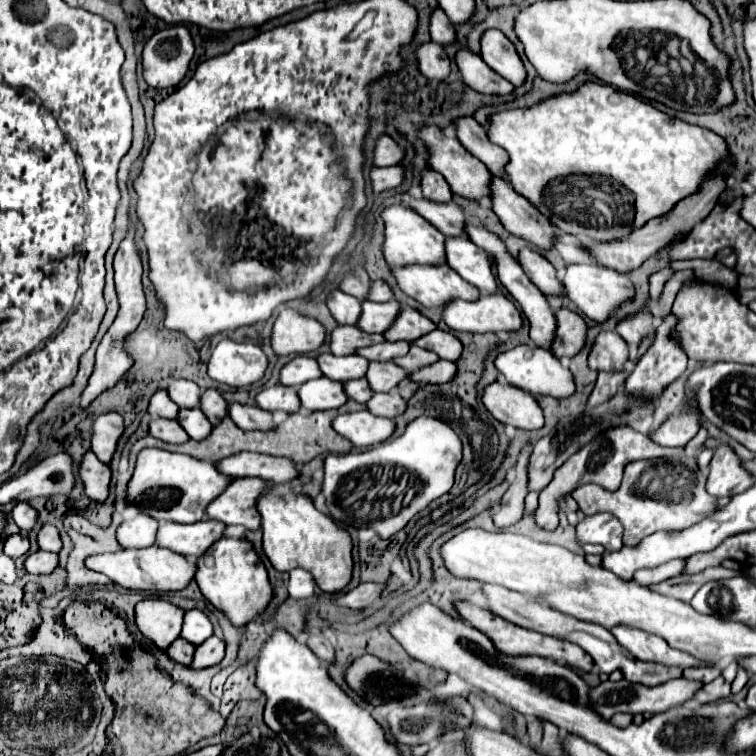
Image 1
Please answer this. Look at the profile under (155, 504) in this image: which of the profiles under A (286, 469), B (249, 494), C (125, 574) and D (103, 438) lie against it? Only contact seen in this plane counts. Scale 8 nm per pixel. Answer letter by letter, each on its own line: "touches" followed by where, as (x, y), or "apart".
A: touches (220, 471)
B: touches (215, 497)
C: apart
D: apart

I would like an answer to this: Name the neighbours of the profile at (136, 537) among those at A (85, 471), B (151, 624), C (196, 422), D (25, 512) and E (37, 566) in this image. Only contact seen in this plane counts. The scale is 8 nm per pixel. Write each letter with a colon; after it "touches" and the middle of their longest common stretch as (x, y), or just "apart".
A: apart
B: apart
C: apart
D: apart
E: apart

